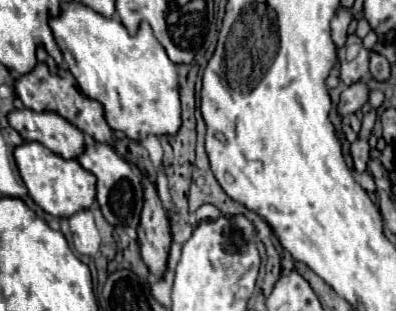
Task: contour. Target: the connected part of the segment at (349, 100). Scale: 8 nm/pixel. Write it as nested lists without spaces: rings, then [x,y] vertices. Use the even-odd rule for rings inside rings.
[[[353,83],[341,93],[341,101],[337,105],[337,115],[345,117],[351,113],[357,113],[361,105],[365,105],[369,99],[369,89],[363,83]]]

